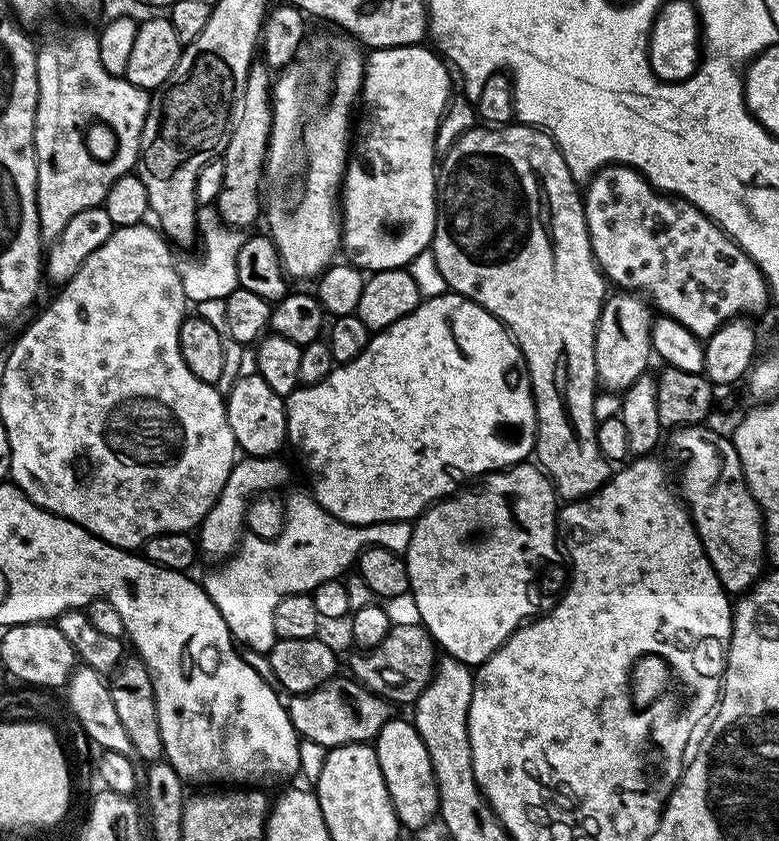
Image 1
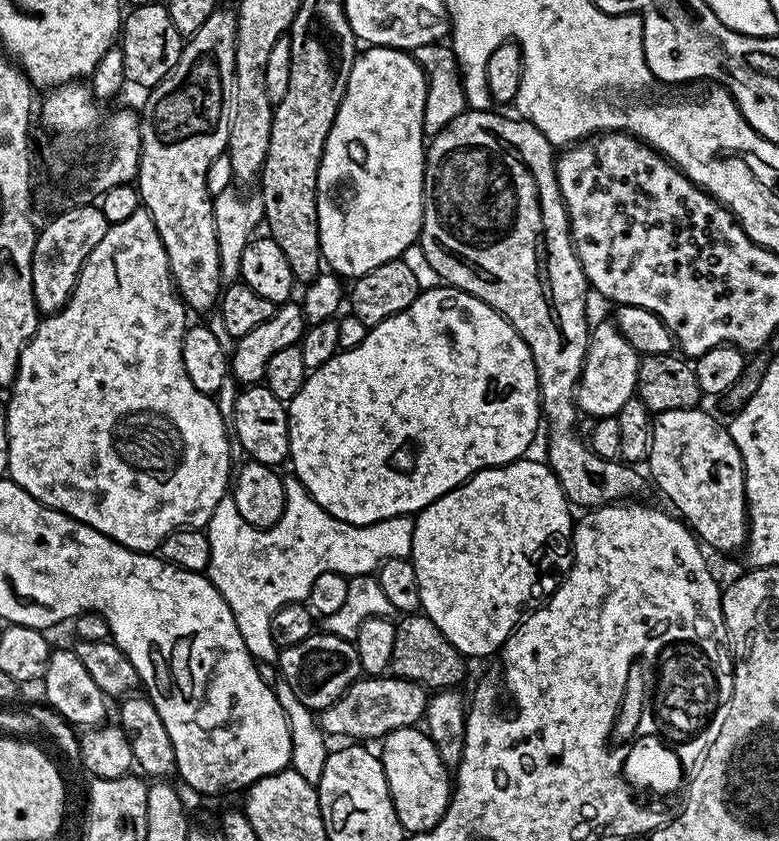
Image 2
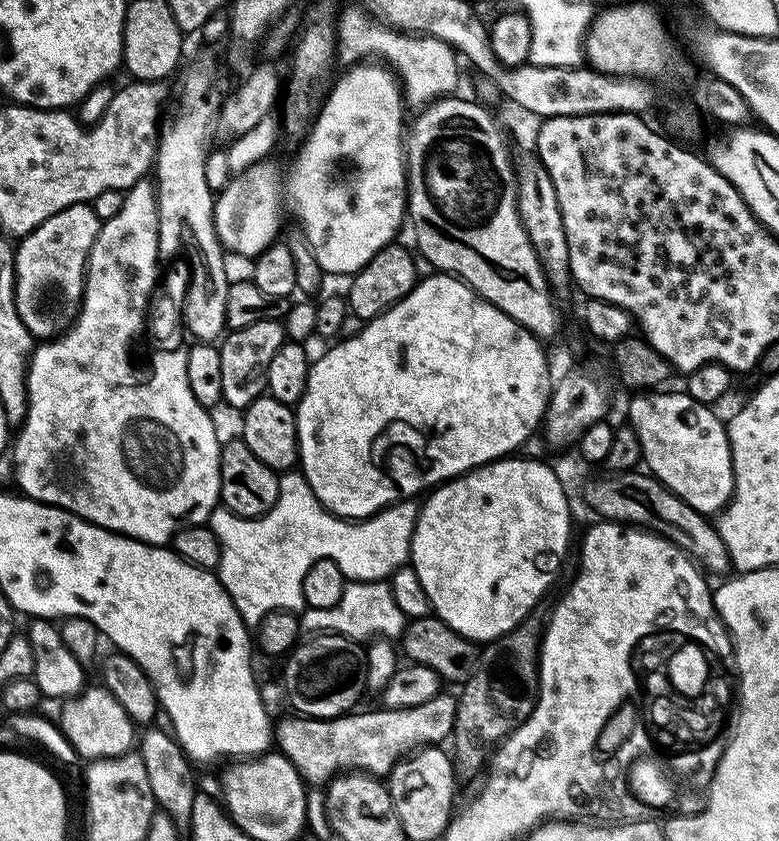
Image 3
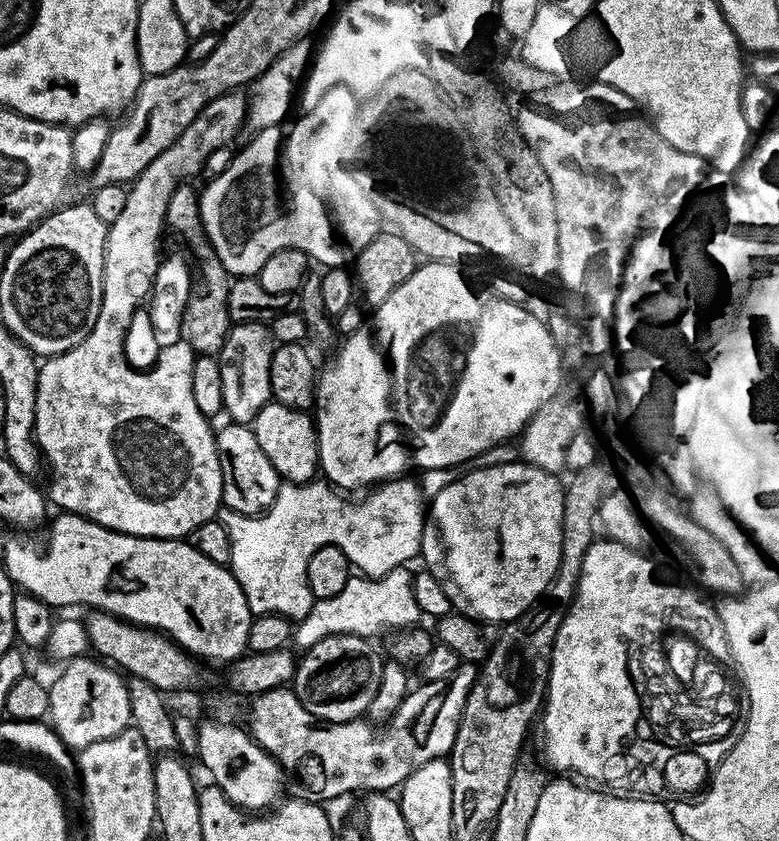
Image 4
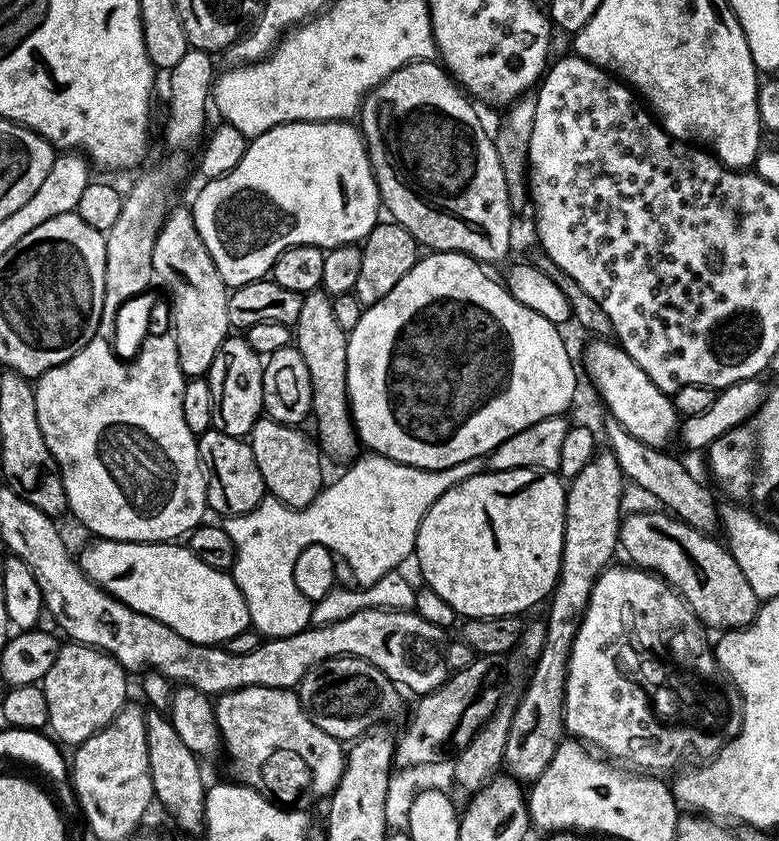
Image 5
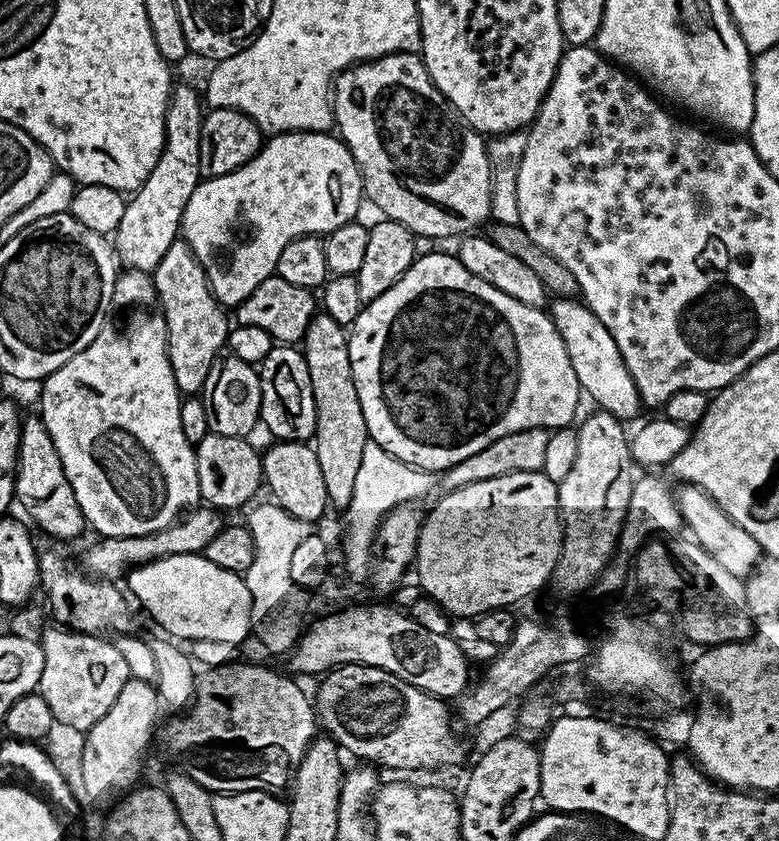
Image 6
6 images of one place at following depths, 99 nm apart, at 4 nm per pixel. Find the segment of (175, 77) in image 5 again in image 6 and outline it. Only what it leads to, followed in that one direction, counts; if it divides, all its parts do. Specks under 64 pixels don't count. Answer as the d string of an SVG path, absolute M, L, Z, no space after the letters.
M177 83L168 97L162 154L158 162L154 162L150 178L146 178L128 200L126 214L122 214L122 222L118 222L118 230L114 233L114 255L123 267L124 264L128 267L125 269L140 274L155 272L158 262L162 262L162 254L166 254L178 238L186 202L190 202L190 194L194 194L202 179L198 146L204 114L201 93L199 96L190 85Z

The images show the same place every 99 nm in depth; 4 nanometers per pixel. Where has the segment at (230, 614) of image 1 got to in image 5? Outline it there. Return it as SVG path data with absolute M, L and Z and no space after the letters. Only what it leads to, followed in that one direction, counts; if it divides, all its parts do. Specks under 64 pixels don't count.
M364 454L355 462L349 463L347 468L348 472L342 473L332 485L329 483L314 498L314 502L304 508L291 508L275 498L265 498L254 510L229 516L223 521L226 534L230 534L236 547L236 561L232 563L230 575L244 595L251 627L261 637L293 636L312 624L313 601L304 597L294 584L294 562L302 550L311 544L328 547L350 566L357 581L354 582L359 587L372 586L386 573L397 571L401 567L399 564L415 553L416 535L430 506L434 506L434 502L438 502L438 498L442 498L446 490L458 486L466 478L479 476L485 471L486 460L479 456L466 462L458 462L458 466L430 470L399 464L385 456Z

